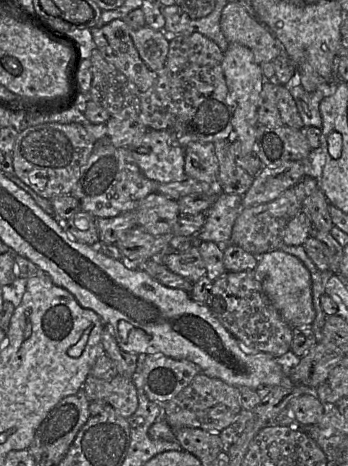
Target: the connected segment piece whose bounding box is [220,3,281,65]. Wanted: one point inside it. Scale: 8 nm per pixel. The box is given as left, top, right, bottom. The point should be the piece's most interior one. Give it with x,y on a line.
238,26

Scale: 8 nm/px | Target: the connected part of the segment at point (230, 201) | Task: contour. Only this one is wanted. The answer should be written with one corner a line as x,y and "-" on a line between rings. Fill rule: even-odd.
220,193
214,204
206,212
206,223
201,231
192,237
173,236
170,246
177,248
186,242
198,238
200,241
211,241
224,250
231,243
233,227
243,211
243,197
235,194

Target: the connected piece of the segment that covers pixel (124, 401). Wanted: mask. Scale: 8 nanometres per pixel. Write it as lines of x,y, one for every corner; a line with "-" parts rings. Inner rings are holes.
90,373
82,389
90,402
104,402
126,419
137,410
135,385
131,379
120,374
110,380
102,380

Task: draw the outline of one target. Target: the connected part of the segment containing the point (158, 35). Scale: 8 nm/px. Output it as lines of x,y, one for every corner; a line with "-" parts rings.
115,19
103,26
93,27
91,36
95,48
105,60
132,81
140,93
153,86
164,68
169,41
164,37
161,30
154,30
147,25
134,29
126,24
123,19

